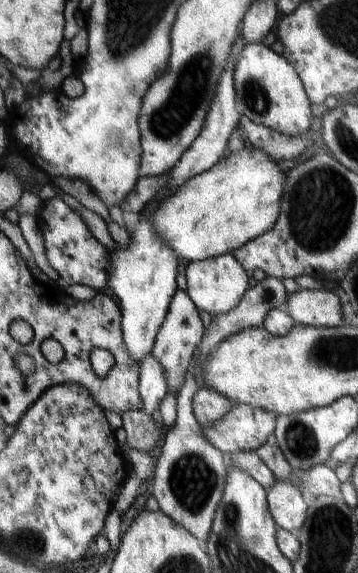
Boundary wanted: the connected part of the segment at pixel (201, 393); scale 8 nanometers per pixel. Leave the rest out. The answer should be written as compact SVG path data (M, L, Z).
M208 387L199 388L194 393L192 404L194 416L201 427L208 427L224 418L235 406L222 393Z

